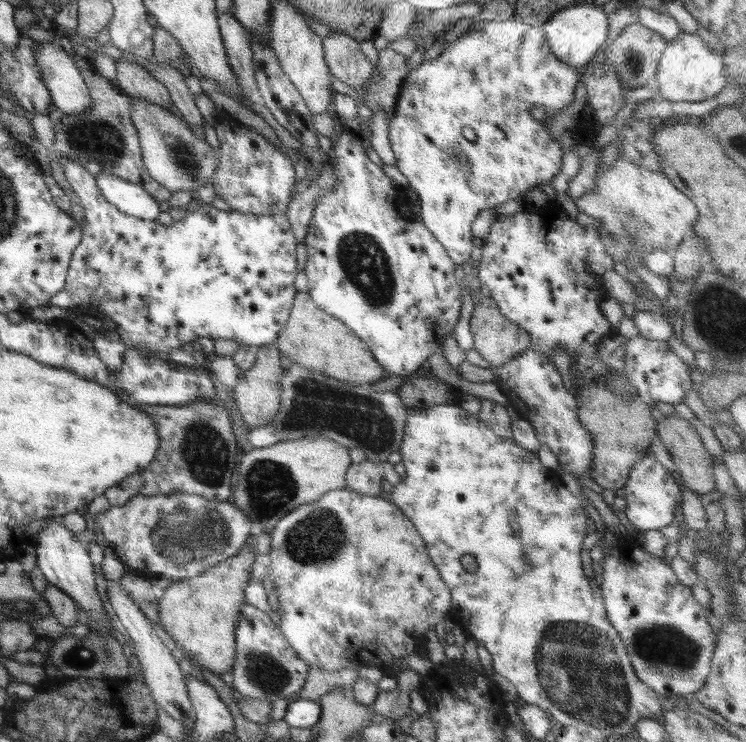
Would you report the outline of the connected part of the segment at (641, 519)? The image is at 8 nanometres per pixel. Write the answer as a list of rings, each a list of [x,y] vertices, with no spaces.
[[[650,453],[636,462],[624,490],[627,502],[626,517],[632,525],[641,531],[660,530],[669,526],[675,520],[676,507],[683,504],[681,487],[668,470],[659,464]]]

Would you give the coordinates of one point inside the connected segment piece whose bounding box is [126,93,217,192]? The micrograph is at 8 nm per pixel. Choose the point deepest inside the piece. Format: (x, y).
(174, 157)

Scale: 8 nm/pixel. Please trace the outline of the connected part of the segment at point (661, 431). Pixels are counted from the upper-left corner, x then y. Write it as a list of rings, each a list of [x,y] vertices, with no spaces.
[[[677,414],[663,417],[657,423],[657,437],[666,446],[666,450],[670,453],[672,460],[678,471],[680,471],[681,479],[690,491],[694,491],[700,496],[708,494],[716,490],[714,475],[714,458],[703,446],[700,435],[695,428],[684,418],[680,418]]]

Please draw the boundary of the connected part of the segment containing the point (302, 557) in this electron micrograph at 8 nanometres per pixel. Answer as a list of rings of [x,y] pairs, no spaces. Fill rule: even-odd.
[[[339,489],[324,494],[316,502],[296,507],[295,510],[292,510],[292,513],[282,516],[270,534],[271,569],[269,576],[274,580],[274,587],[278,595],[279,608],[277,611],[281,618],[278,629],[286,637],[288,645],[296,650],[298,657],[304,659],[310,668],[320,667],[328,671],[338,671],[342,667],[348,667],[348,665],[354,665],[358,668],[360,666],[376,666],[385,673],[389,673],[394,661],[402,661],[404,657],[416,652],[416,646],[419,644],[412,639],[412,633],[425,635],[427,630],[435,628],[436,625],[447,618],[452,606],[450,590],[444,584],[439,570],[428,556],[424,540],[400,508],[391,500],[387,501],[380,497],[373,498],[347,489]]]

